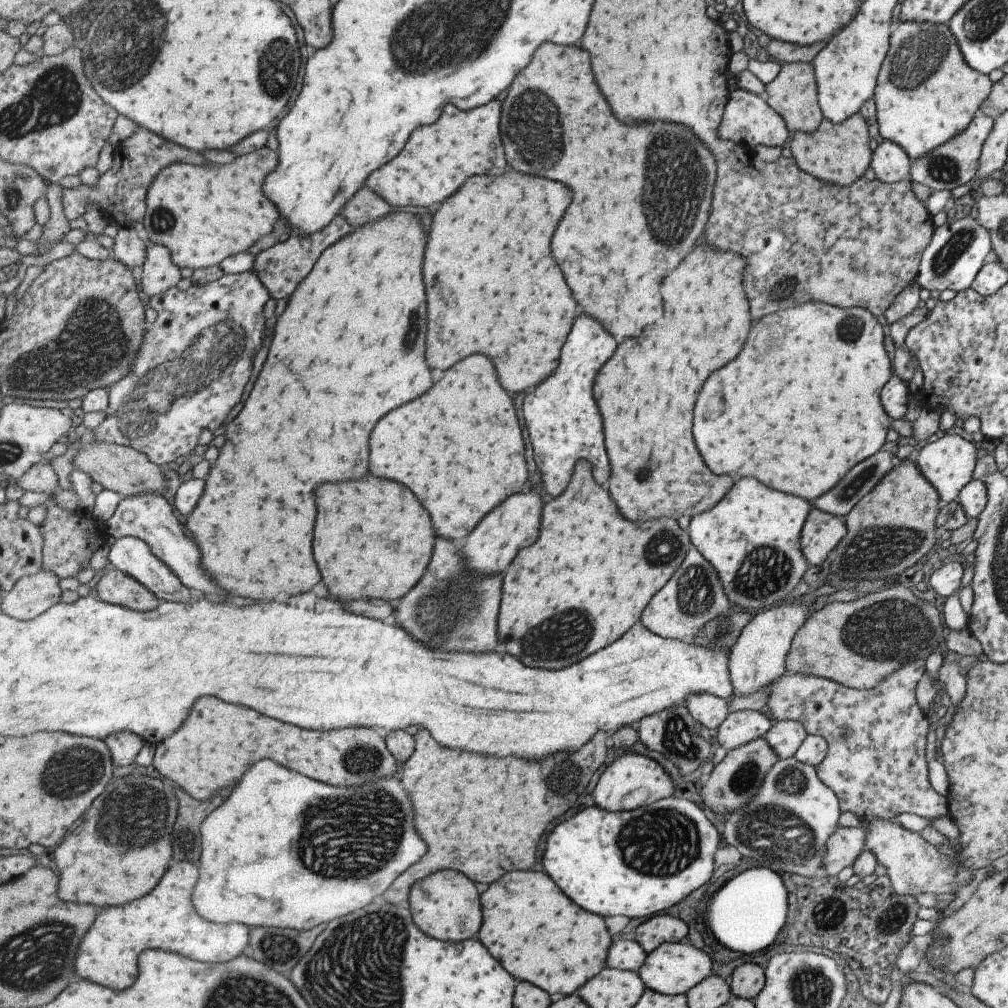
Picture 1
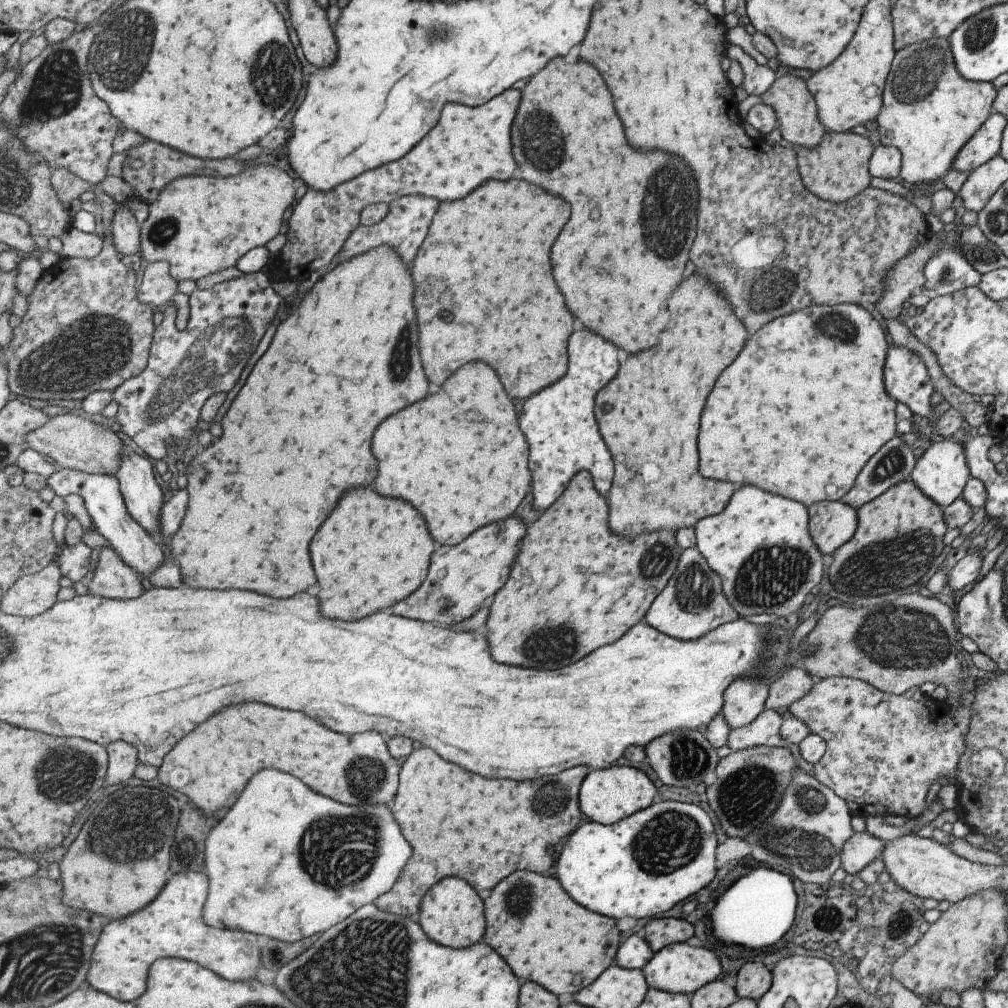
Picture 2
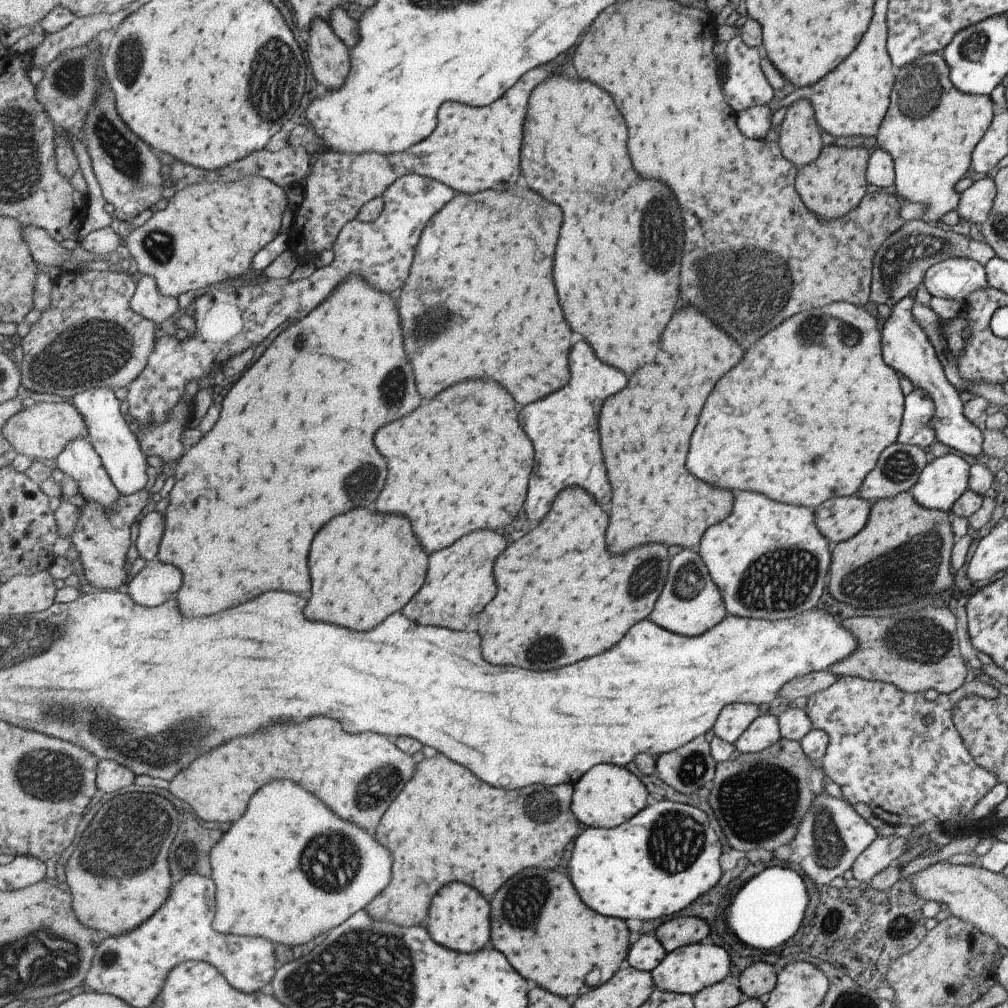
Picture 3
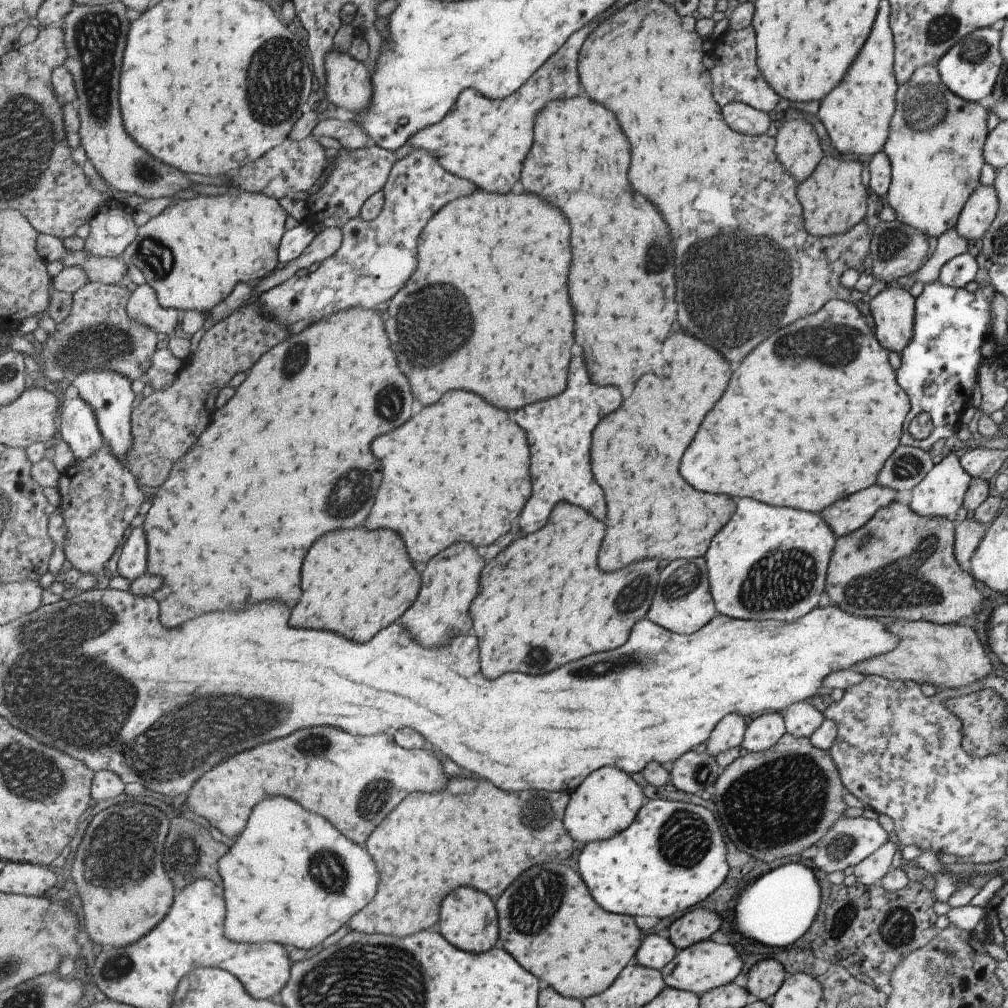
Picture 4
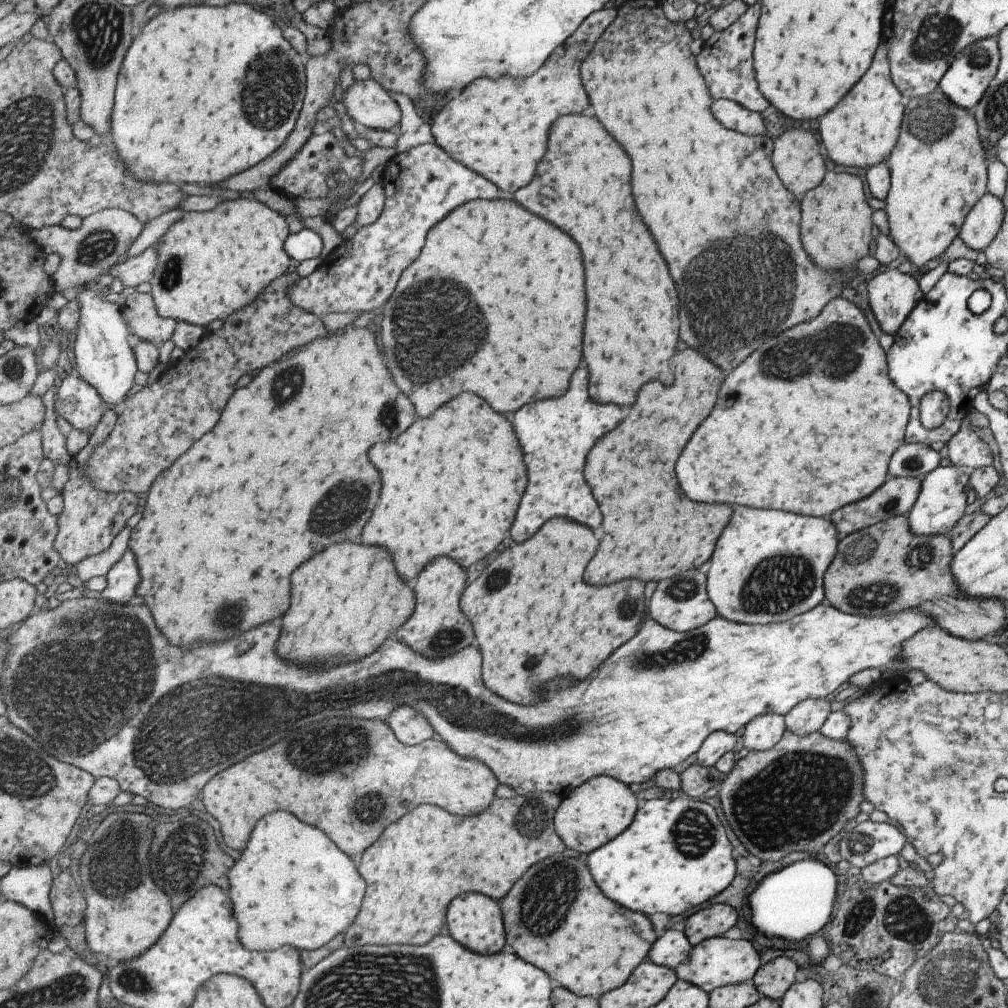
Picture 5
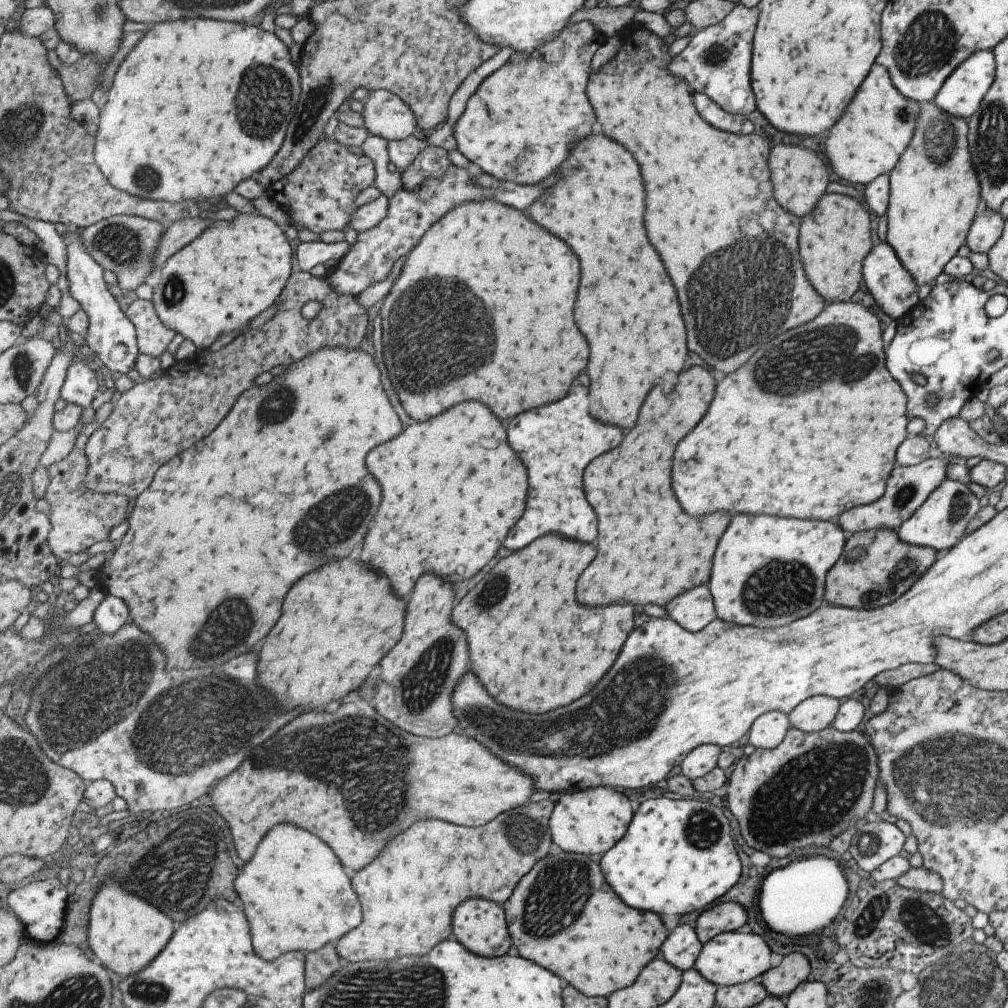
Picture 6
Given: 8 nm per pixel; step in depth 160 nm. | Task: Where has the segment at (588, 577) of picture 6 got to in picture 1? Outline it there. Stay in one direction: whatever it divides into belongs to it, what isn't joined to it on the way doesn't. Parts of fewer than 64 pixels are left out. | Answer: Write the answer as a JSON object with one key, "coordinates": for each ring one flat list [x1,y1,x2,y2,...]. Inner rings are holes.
{"coordinates":[[707,244,695,246,689,252,689,258,685,258,685,262,665,278,665,286,661,286,661,294,665,294,663,330,643,330,643,336,637,336,639,340,625,340,617,348,615,358,611,358,597,376,595,394,597,402,601,402,601,414,605,414,605,436,609,442,609,458,613,462,609,490,625,518,633,518,633,522,659,516,693,516,709,510,731,486,729,476,715,476,701,462,691,438,691,410,705,378,731,362,747,338,751,322,749,306,741,288,743,270,745,258,739,254,719,252]]}

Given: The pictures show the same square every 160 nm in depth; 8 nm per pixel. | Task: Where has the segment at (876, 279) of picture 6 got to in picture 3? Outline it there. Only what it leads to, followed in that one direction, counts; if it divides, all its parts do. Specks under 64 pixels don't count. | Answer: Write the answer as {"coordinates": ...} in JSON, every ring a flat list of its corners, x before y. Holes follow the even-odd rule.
{"coordinates":[[909,295,901,297,891,308,891,314,884,320,883,329,880,331,880,351,883,362,897,374,905,376,915,389,925,393,933,403,932,417,928,425,933,429,934,438,941,444,957,450,959,454,979,456,982,452,982,428,979,423,969,422,962,413,963,403,957,392,945,379,943,371,931,344,925,334,911,320,910,310,914,299]]}

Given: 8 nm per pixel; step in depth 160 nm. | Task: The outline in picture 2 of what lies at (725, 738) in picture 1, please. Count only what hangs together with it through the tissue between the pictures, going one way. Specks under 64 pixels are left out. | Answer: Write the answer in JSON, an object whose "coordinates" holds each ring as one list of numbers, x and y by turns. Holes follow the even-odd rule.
{"coordinates":[[765,709,744,727,729,729,726,746,732,751,755,745,783,747,786,743,778,735,781,723,781,716,778,713,771,709]]}

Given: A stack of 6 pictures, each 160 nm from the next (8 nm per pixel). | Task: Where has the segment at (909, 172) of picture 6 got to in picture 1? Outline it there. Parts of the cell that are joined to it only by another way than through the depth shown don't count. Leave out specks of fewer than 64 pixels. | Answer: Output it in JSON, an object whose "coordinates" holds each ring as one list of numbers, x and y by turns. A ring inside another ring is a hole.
{"coordinates":[[899,21,892,26,889,42,872,96,876,122,882,139,900,146,912,161,959,134,979,110,981,102,987,98,992,82,987,75,973,70,965,62,947,24]]}

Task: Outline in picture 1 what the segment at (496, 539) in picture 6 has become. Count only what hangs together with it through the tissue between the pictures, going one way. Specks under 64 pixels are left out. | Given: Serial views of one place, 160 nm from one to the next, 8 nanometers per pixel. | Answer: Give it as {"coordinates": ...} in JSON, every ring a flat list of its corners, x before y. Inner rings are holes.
{"coordinates":[[473,354,465,360,461,360,457,366,453,366,451,370,445,372,445,376,433,386,433,390,429,390,427,394,423,394,421,398,393,410,393,414,387,414,377,430,373,430,373,442,371,442,371,472,383,478,393,478,405,486,409,486,419,498,421,502,425,502,425,506,429,506,429,512,433,514,433,524,437,526,437,532,445,538,453,538,459,540,459,543,465,542,468,536,479,526,479,522,493,510,497,508,503,500,507,500,511,494,519,494,525,486,525,482,529,480,529,470,527,470,527,460,525,460,525,440,523,440,523,432,521,432,521,424,517,420,517,410,515,410,515,402,513,398,507,394,507,390,501,386,495,364,485,356,485,354]]}

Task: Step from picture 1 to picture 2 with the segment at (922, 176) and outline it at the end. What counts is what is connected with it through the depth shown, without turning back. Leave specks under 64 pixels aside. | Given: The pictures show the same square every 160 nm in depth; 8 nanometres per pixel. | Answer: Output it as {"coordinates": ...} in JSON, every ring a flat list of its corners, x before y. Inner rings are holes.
{"coordinates":[[991,112,985,122,957,151,950,168,957,172,970,173,980,164,986,163,1000,150,1000,138,1006,125,1002,114]]}

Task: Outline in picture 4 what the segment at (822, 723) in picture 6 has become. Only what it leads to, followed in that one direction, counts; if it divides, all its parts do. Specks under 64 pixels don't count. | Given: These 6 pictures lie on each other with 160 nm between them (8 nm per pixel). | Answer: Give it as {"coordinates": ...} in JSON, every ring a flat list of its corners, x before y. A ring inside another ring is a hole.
{"coordinates":[[809,700,790,704,787,708,784,708,780,714,786,732,795,738,808,738,824,721,821,712,817,711,817,709,810,704]]}

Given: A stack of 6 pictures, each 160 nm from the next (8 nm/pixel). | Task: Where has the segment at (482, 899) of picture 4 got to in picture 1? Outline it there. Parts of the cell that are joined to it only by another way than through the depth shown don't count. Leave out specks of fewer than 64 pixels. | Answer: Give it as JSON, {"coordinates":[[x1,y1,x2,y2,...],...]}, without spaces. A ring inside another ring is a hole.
{"coordinates":[[443,870,415,882,409,890,409,910,425,934,444,941,461,942,480,932,484,906,475,882,457,870]]}

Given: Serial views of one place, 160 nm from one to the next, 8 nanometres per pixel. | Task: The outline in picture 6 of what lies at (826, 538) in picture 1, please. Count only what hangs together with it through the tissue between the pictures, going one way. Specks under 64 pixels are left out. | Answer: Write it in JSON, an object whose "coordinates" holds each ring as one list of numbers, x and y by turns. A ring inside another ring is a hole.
{"coordinates":[[932,454,923,462,908,467,894,466,884,483,881,498,866,505,856,506,836,516,835,522,844,534,853,534,871,529,897,529,897,527,927,498,927,495,946,478,946,460,952,455]]}

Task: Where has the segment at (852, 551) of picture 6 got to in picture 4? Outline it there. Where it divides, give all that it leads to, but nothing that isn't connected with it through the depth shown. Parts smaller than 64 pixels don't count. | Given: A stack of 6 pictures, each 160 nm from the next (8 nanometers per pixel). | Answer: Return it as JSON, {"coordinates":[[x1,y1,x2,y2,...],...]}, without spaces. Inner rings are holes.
{"coordinates":[[891,501,887,506,878,508,873,516,863,525,861,528,850,532,849,534,843,535,842,537,835,538,835,542,830,554,830,559,826,568,825,580,825,592,831,596,831,600,847,614,855,614,855,616,891,616,891,618,905,618,905,620,917,620,917,621,929,621,938,625,946,625,951,623,965,622,965,617,973,614,973,610,979,606,982,596,976,589,974,578,969,572,964,571,955,560,953,554,954,547,954,525,952,519,948,517,928,517,915,514,908,504,903,504,898,501]]}

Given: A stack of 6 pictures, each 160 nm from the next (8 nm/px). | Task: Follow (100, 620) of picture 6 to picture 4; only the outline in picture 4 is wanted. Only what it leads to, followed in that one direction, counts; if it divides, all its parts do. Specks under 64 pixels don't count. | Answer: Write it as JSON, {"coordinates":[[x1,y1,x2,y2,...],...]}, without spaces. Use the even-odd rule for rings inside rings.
{"coordinates":[[135,527,124,542,122,552,118,558,119,574,130,581,129,590,132,585,131,582,133,582,137,577,140,577,143,573,147,572,149,569,147,568,147,566,149,566,148,556,149,543,145,529,143,527]]}

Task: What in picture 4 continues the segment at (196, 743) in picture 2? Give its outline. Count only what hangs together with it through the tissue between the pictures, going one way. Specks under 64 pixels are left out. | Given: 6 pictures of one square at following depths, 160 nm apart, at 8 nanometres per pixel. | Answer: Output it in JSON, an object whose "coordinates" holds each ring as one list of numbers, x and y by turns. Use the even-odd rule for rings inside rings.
{"coordinates":[[325,726,307,728,307,730,297,730,297,734,291,734,287,738,273,740,257,748,245,750,221,762,215,770,209,770,209,774,203,774,203,778,197,780,193,790,182,800,191,806,193,812,207,818,209,823,219,828,223,834,235,838,245,830,251,810,261,800,265,800,267,796,281,794,281,796,297,798,297,802,301,802,303,806,309,806,309,810,317,810,317,814,325,814,325,818,331,818,331,822,339,830,345,830,349,838,363,844,369,840,373,830,387,818,387,814,391,814,391,810,410,794,419,791,428,793,440,791,448,787,450,776,443,772,441,762,430,751,429,748,406,749,389,734,361,738,361,736,351,736,337,728,325,728]]}

